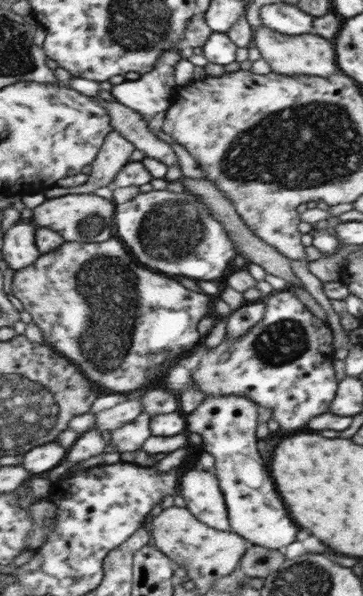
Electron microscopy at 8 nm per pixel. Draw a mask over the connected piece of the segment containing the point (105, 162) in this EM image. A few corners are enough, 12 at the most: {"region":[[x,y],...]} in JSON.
{"region":[[119,131],[105,139],[86,185],[44,192],[46,199],[109,187],[137,151]]}

